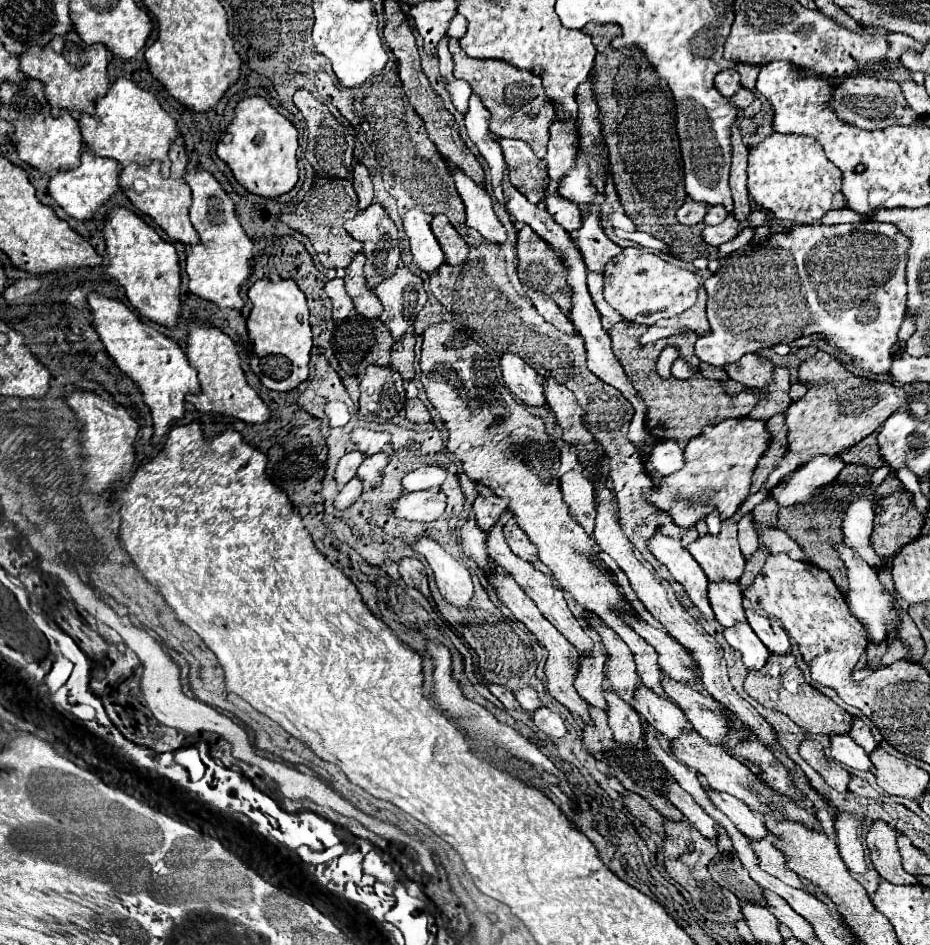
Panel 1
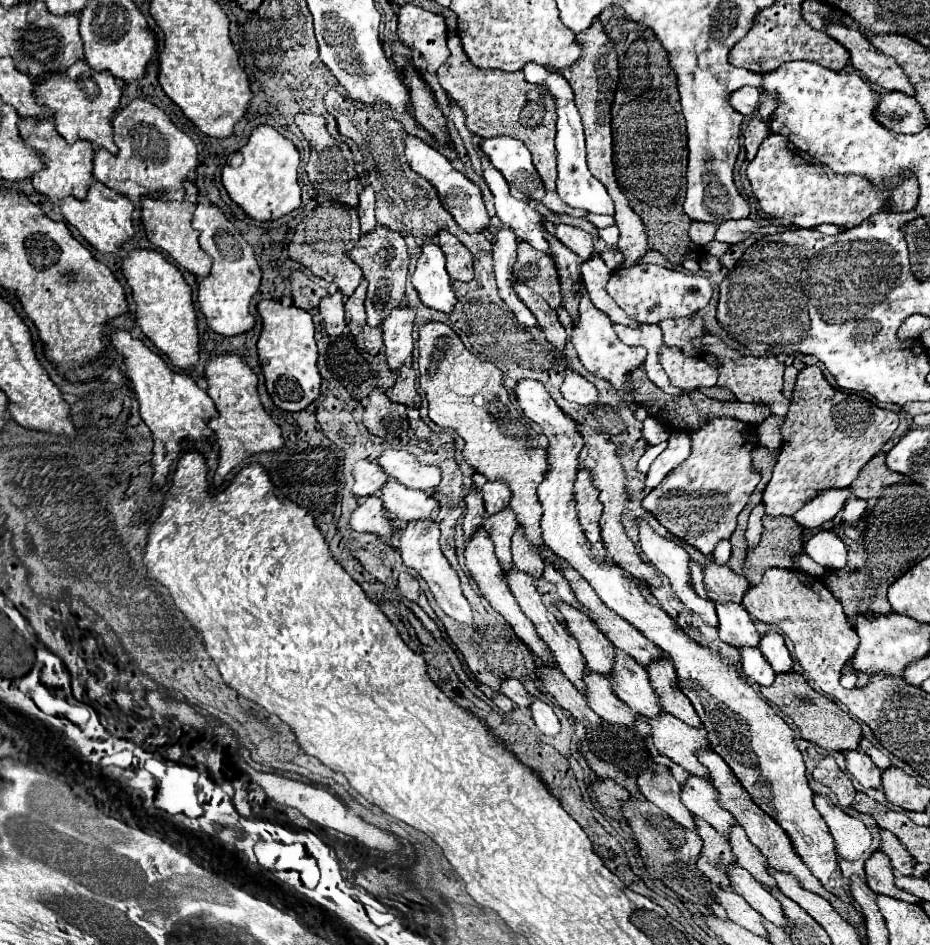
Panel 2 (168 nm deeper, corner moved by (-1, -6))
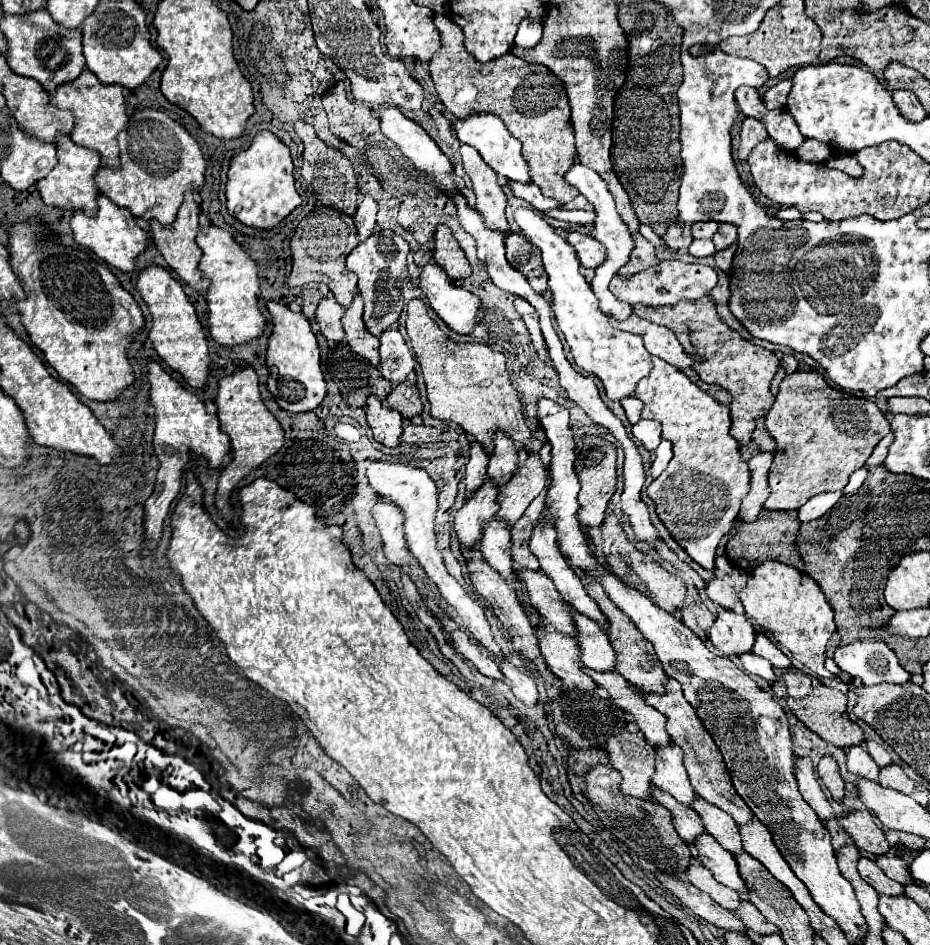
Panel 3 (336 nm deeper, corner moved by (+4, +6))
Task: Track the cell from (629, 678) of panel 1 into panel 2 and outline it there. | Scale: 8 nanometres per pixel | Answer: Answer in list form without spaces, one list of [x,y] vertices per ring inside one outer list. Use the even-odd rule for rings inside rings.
[[[561,600],[555,602],[555,606],[561,608],[567,632],[577,640],[581,648],[581,656],[585,656],[587,668],[609,676],[611,666],[613,666],[613,656],[617,652],[613,644],[609,644],[609,640],[597,630],[597,626],[593,626],[593,622],[581,610]]]

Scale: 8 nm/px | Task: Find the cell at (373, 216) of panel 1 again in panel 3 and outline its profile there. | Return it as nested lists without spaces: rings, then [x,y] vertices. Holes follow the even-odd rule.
[[[382,228],[372,236],[368,236],[366,240],[362,240],[346,258],[348,270],[352,270],[358,276],[358,292],[364,298],[364,324],[374,336],[380,336],[384,328],[392,326],[402,312],[404,302],[400,286],[408,274],[406,256],[408,256],[408,242],[396,232]]]

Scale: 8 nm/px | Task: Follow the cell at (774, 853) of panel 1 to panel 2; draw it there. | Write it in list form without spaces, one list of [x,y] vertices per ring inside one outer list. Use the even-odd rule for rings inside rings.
[[[735,824],[729,830],[729,844],[731,844],[731,850],[735,854],[737,864],[743,866],[759,884],[769,886],[769,888],[777,886],[775,880],[773,880],[773,876],[769,876],[769,872],[767,872],[765,856],[761,856],[761,852],[747,840],[745,830],[741,826]]]

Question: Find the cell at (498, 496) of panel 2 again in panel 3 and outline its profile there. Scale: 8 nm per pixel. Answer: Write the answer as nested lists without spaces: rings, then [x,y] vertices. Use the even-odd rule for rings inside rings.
[[[496,432],[494,444],[496,446],[488,462],[488,480],[494,486],[504,486],[518,468],[518,450],[516,444],[504,436],[504,432]]]

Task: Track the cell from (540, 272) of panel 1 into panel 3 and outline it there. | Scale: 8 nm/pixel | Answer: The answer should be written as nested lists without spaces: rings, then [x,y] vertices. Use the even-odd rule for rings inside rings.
[[[522,234],[506,236],[506,258],[516,270],[520,270],[528,278],[530,286],[536,292],[542,294],[548,288],[548,276],[544,276],[540,248],[530,244]]]

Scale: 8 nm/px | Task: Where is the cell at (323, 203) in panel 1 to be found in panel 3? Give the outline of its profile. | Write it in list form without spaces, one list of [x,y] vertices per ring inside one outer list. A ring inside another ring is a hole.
[[[316,206],[310,214],[306,214],[292,240],[292,272],[288,276],[288,286],[300,288],[310,282],[324,282],[336,296],[336,300],[346,308],[356,294],[356,274],[346,268],[346,256],[352,248],[360,244],[352,216],[332,208],[332,206]]]

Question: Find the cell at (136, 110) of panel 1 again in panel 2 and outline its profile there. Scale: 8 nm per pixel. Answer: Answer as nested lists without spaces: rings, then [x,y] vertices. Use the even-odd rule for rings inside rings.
[[[143,98],[133,100],[127,108],[119,110],[113,118],[113,128],[119,152],[113,156],[107,150],[97,148],[93,160],[93,178],[127,196],[135,206],[141,204],[143,196],[169,196],[169,200],[181,202],[185,196],[183,182],[191,178],[189,174],[193,174],[199,166],[195,142],[183,130],[179,130],[163,110]]]

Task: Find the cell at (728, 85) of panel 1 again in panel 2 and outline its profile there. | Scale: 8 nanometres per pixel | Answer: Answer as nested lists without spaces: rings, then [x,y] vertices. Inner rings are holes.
[[[745,86],[737,92],[733,92],[731,96],[731,106],[741,112],[743,116],[753,116],[757,112],[757,106],[759,106],[759,96],[761,92],[753,86]]]

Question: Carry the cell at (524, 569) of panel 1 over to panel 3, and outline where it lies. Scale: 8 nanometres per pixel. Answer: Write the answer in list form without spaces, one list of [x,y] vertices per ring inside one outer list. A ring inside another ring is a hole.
[[[530,454],[514,472],[510,482],[498,490],[496,502],[500,504],[500,510],[496,516],[506,524],[514,524],[544,488],[546,468],[542,468],[540,460]]]

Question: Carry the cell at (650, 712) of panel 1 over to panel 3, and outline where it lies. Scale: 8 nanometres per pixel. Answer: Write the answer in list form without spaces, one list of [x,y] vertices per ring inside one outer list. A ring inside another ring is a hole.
[[[572,612],[578,626],[578,646],[582,650],[582,662],[596,672],[614,672],[618,654],[612,648],[606,632],[582,614]]]

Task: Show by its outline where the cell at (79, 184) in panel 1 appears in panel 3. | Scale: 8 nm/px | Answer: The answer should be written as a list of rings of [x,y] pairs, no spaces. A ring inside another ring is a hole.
[[[104,194],[96,196],[96,204],[98,204],[98,210],[94,216],[86,216],[84,210],[76,210],[72,214],[70,228],[74,232],[74,240],[78,244],[90,248],[92,252],[96,252],[102,260],[106,260],[112,266],[116,266],[124,272],[134,270],[134,258],[146,248],[144,230],[136,224],[136,218],[132,216],[132,212],[128,208],[122,208],[122,206],[110,202]]]

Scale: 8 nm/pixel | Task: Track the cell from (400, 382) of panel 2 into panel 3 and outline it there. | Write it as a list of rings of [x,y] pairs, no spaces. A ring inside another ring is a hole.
[[[408,380],[392,388],[392,392],[386,396],[386,404],[392,410],[398,410],[404,418],[412,418],[422,412],[422,402],[418,398],[418,390]]]

